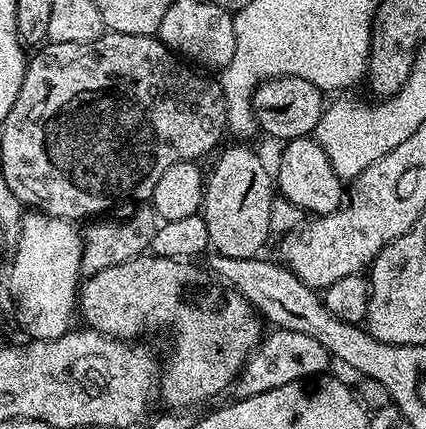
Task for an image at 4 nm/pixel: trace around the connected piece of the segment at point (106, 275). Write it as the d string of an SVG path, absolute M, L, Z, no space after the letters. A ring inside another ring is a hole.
M143 255L134 257L130 261L124 263L116 263L116 267L104 267L100 271L89 274L81 282L80 285L80 313L82 309L82 317L87 326L97 331L97 333L106 333L110 337L117 337L119 339L138 339L141 333L154 333L157 329L170 329L170 333L174 336L174 350L170 353L170 358L165 358L164 364L160 369L160 401L161 404L166 404L174 411L186 411L192 406L189 405L202 405L205 401L210 401L213 397L218 397L222 392L229 390L233 386L238 377L238 373L244 368L245 363L249 360L253 351L258 348L264 338L263 318L260 316L254 306L247 303L247 301L240 296L229 285L217 280L209 268L203 267L202 269L193 260L177 261L176 259L164 259L163 257L155 257L153 255Z

